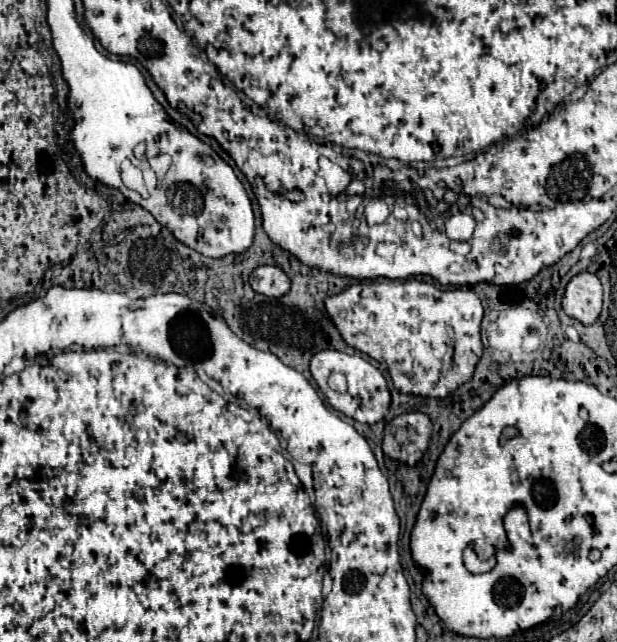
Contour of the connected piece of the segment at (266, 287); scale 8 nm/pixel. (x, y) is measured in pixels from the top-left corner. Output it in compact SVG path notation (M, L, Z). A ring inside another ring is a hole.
M257 266L251 272L249 282L255 292L265 294L265 296L273 296L273 298L287 294L291 288L289 276L279 266Z

